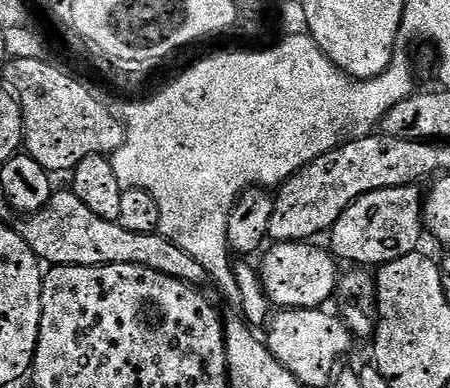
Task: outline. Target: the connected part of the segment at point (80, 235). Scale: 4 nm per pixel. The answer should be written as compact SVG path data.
M65 190L65 192L54 191L50 200L42 206L37 212L32 213L22 224L19 224L19 231L21 237L27 242L27 246L31 246L31 250L37 255L37 259L44 262L49 266L56 266L59 264L74 264L75 266L99 266L100 264L134 264L135 266L143 266L144 268L150 268L151 270L159 270L159 274L167 274L171 278L176 280L184 280L190 284L200 285L202 281L206 279L203 266L199 262L195 262L195 258L191 258L191 254L187 254L187 250L179 250L179 246L175 246L175 242L171 242L165 236L162 236L158 231L156 232L136 232L135 230L127 230L117 221L105 221L103 218L99 218L99 215L95 214L90 207L85 206L83 202L75 195L72 190Z

